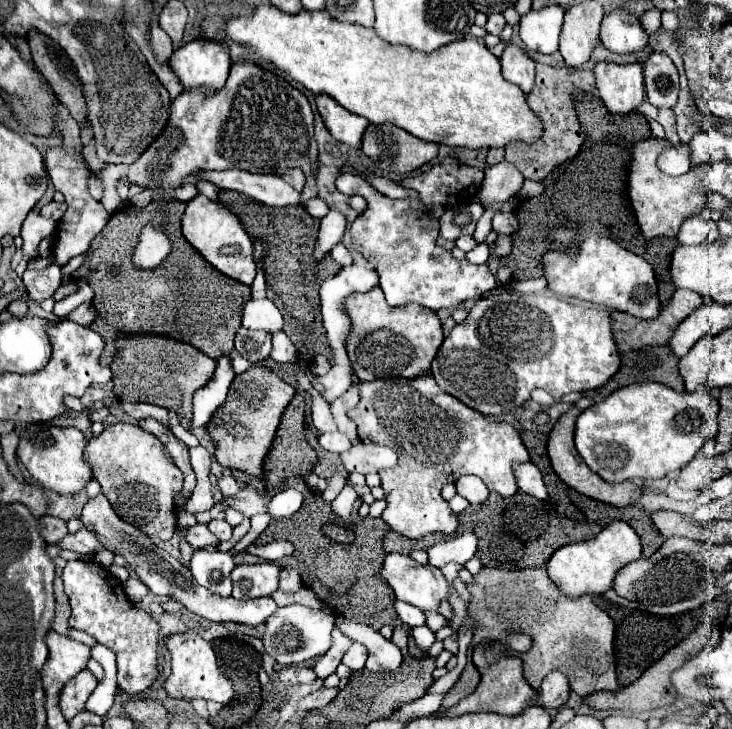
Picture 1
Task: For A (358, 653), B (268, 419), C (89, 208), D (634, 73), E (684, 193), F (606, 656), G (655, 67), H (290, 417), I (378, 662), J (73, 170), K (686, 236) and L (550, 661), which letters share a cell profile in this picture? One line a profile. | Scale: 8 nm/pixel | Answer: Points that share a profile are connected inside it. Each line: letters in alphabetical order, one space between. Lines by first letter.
A
B
C J
D
E
F L
G
H
I
K

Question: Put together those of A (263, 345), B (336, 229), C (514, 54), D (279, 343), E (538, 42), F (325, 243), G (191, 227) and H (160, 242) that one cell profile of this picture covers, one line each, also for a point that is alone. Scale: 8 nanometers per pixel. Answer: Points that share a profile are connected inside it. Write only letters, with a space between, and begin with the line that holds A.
A
B F
C
D
E
G
H

